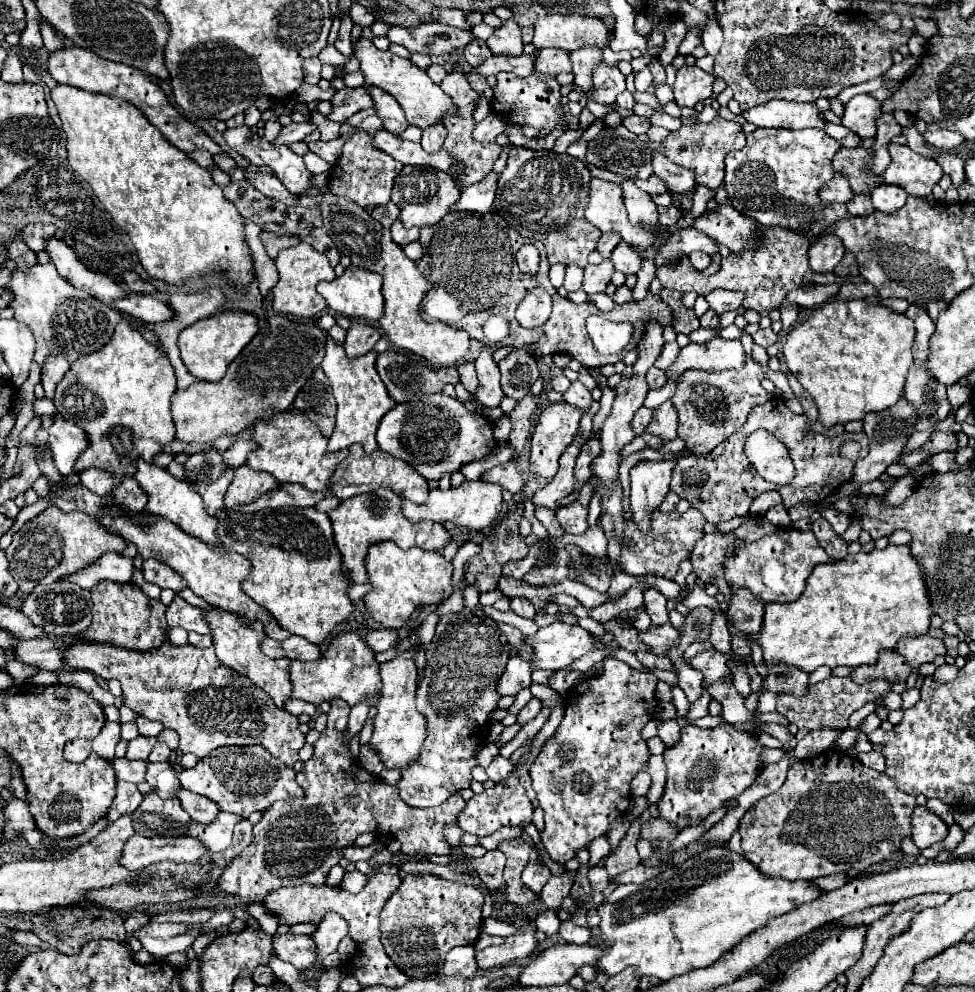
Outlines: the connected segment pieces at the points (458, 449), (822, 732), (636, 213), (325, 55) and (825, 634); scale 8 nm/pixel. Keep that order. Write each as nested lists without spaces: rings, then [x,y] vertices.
[[[444,393],[424,395],[390,409],[382,417],[376,439],[380,441],[380,451],[410,463],[428,481],[440,479],[446,471],[454,473],[466,463],[484,459],[496,445],[490,423],[484,417],[470,413],[458,399],[446,397]]]
[[[818,727],[816,731],[810,731],[802,741],[798,741],[794,753],[802,761],[814,759],[814,757],[826,753],[840,735],[842,735],[842,731],[834,731],[832,727]]]
[[[634,179],[624,181],[620,187],[624,189],[624,199],[626,199],[626,209],[628,209],[630,221],[656,227],[658,225],[658,213],[656,213],[656,205],[652,203],[650,195],[646,191],[640,191],[634,185]]]
[[[326,45],[326,47],[320,51],[318,59],[322,61],[322,65],[342,65],[342,63],[348,63],[350,57],[338,53],[338,49],[334,49],[334,45]]]
[[[888,545],[882,551],[874,549],[872,553],[846,555],[842,561],[818,565],[810,575],[804,593],[796,601],[782,605],[766,603],[762,627],[758,633],[750,635],[750,639],[762,647],[764,663],[768,667],[784,663],[806,673],[812,673],[820,665],[826,665],[830,669],[840,665],[858,667],[876,663],[878,651],[892,649],[904,635],[924,635],[928,631],[932,615],[932,603],[926,593],[918,561],[910,555],[908,547]]]

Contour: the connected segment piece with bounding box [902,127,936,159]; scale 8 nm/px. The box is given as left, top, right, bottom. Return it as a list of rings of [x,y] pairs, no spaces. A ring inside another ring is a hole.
[[[904,127],[904,129],[902,129],[902,135],[904,135],[906,141],[908,141],[906,145],[910,145],[916,153],[920,153],[920,155],[924,155],[924,157],[930,157],[930,159],[936,159],[936,157],[934,157],[936,151],[924,143],[924,137],[916,131],[916,127]]]

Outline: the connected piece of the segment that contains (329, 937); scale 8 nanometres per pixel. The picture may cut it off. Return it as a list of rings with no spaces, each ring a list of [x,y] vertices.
[[[328,913],[324,915],[324,919],[320,921],[316,933],[312,935],[312,939],[316,941],[316,951],[318,951],[318,961],[316,965],[320,965],[320,961],[334,953],[340,939],[348,935],[348,923],[344,923],[344,919],[340,919],[340,915],[336,913]]]

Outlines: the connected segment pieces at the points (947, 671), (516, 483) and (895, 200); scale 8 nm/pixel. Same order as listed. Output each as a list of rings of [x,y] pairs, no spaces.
[[[944,663],[944,665],[936,667],[936,677],[934,677],[934,679],[936,679],[938,683],[948,683],[948,681],[956,679],[956,675],[958,675],[958,667]]]
[[[508,461],[504,465],[498,465],[494,469],[488,469],[480,475],[482,481],[486,483],[496,483],[502,489],[508,489],[510,493],[518,493],[524,487],[524,477],[520,475],[520,471],[516,469],[514,461]]]
[[[880,183],[880,185],[876,185],[872,189],[870,197],[872,197],[872,203],[874,203],[874,207],[878,211],[882,211],[882,213],[896,213],[906,203],[908,193],[902,187]]]

